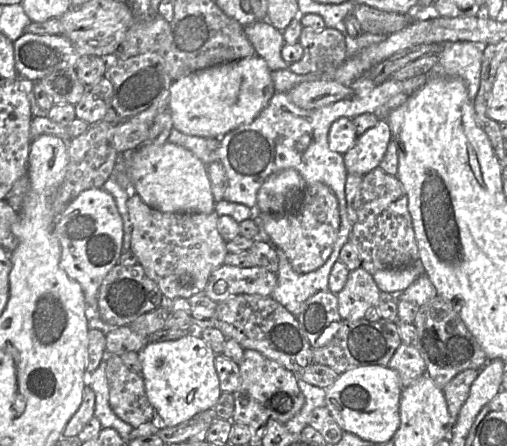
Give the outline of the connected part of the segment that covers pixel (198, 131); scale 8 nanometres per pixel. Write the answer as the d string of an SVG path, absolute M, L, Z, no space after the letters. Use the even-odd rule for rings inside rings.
M254 55L198 70L173 81L168 110L173 128L178 131L190 136L221 139L230 131L251 123L275 93L271 70L263 58Z

